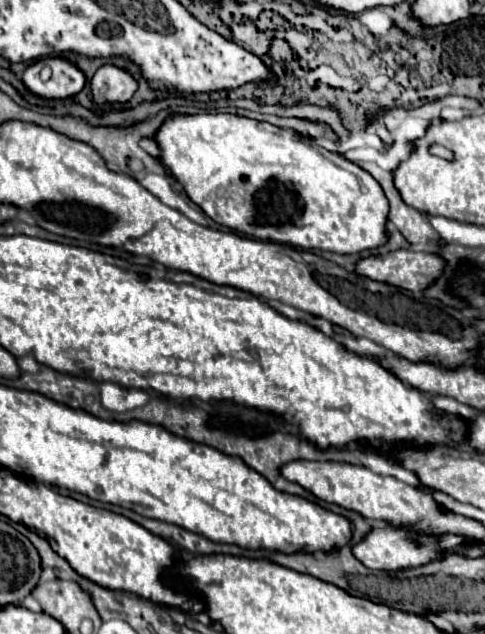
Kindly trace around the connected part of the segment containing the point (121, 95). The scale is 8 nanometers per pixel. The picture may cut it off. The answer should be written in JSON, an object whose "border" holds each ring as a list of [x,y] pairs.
{"border":[[[112,64],[100,66],[92,78],[92,94],[96,102],[126,102],[132,98],[136,88],[136,78],[128,70]]]}

